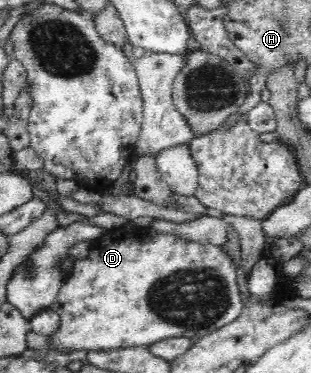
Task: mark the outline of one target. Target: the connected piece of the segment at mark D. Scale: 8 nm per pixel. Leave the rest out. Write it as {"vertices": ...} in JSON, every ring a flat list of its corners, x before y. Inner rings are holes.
{"vertices":[[123,225,106,230,94,241,89,256,77,260,58,292,51,310,60,316,61,327,50,335,54,349,99,349,150,346,165,338,202,338,233,323,243,313,244,299,237,285,237,269,233,259,216,244,185,240,173,231,157,231,151,227]]}

